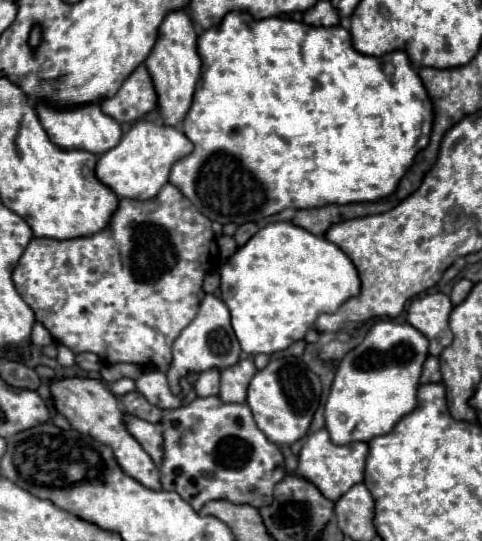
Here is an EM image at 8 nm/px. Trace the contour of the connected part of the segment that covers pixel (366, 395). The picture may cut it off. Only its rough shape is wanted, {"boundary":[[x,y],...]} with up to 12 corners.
{"boundary":[[378,320],[338,364],[334,444],[368,442],[416,408],[428,340]]}

